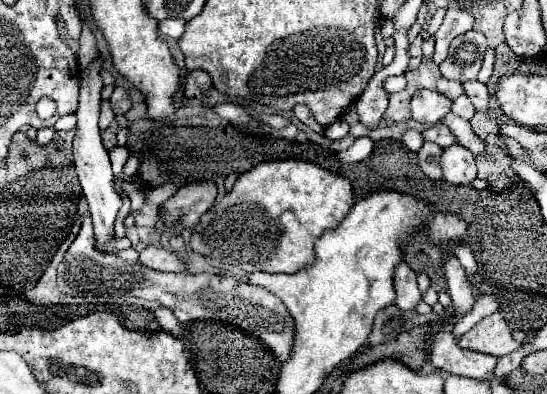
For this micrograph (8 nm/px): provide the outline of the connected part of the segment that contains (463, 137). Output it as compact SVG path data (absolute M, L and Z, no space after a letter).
M449 113L449 115L443 119L443 125L447 125L449 131L455 135L457 143L463 145L465 149L469 149L473 155L483 155L483 153L485 153L485 147L481 145L481 141L477 139L477 135L473 135L469 121L465 121L465 119L461 119L461 117Z

